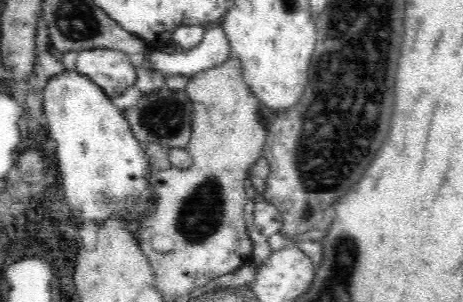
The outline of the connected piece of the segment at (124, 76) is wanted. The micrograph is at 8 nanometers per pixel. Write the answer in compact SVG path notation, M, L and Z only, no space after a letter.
M98 47L81 51L75 61L75 70L98 84L106 95L115 98L137 80L135 60L117 49Z

